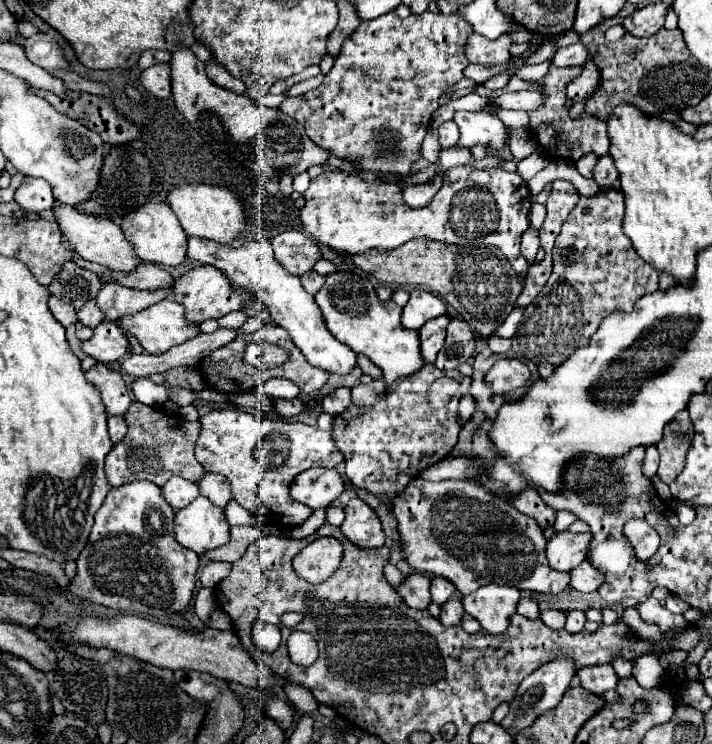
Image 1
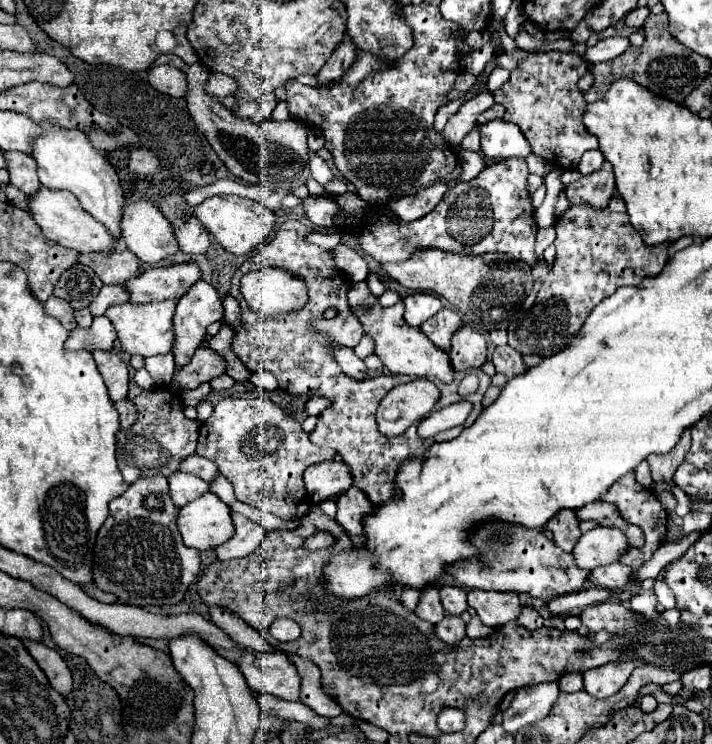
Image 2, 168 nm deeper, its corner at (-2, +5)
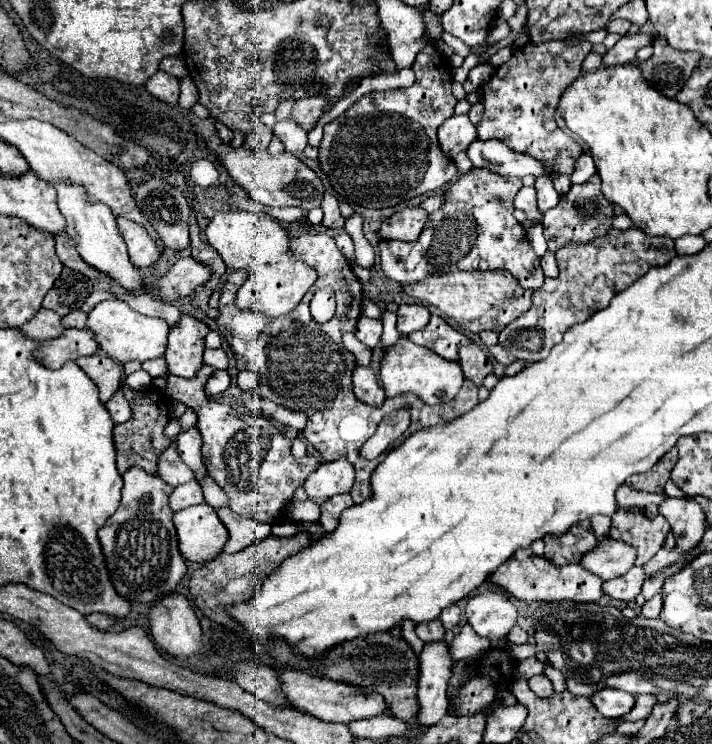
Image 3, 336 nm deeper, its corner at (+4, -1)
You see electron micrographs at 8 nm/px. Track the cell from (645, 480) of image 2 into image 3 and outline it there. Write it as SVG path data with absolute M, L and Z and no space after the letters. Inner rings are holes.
M623 484L619 490L617 490L617 504L619 508L631 508L631 506L639 506L639 508L645 508L649 504L659 504L665 496L653 496L649 492L641 492L641 490L635 490L627 484Z

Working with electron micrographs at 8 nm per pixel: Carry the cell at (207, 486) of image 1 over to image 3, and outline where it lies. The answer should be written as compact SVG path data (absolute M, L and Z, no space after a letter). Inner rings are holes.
M171 446L169 450L165 450L161 454L159 466L157 466L157 476L171 486L179 486L179 484L185 484L195 478L191 468L179 458L179 452L175 446Z

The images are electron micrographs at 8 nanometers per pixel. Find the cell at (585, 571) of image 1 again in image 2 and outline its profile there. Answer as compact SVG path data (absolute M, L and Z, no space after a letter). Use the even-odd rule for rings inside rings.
M611 564L611 566L601 566L595 568L589 576L589 582L593 582L595 586L607 588L607 590L619 590L625 588L629 578L631 578L631 568L627 568L625 564Z

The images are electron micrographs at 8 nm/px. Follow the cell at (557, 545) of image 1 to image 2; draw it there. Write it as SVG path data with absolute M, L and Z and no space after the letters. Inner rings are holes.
M599 526L595 530L585 532L579 538L579 542L573 548L573 556L579 568L593 570L599 566L619 562L627 548L627 536L623 536L621 530Z

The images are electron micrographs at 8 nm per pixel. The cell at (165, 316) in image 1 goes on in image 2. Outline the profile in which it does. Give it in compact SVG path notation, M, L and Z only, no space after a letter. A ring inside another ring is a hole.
M165 300L165 302L155 302L155 304L133 304L133 302L123 302L109 306L105 316L113 322L117 330L117 338L121 342L123 352L127 354L139 354L143 358L155 356L155 354L167 354L173 346L173 312L175 312L175 300Z

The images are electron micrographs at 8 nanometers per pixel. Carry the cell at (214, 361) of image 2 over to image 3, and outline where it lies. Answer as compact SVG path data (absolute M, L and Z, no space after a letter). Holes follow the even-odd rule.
M203 364L197 376L183 380L177 376L167 378L165 392L167 396L183 402L193 408L199 416L197 428L203 438L203 464L209 476L225 490L229 496L229 508L241 516L279 524L283 522L285 510L293 498L293 492L305 482L305 476L313 472L321 462L315 456L295 458L291 454L291 442L283 436L283 432L273 426L265 416L257 414L239 414L227 404L209 402L205 396L205 382L213 374L209 364Z

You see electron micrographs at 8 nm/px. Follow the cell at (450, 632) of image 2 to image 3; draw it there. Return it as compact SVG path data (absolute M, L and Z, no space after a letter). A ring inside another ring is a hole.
M445 640L427 642L421 656L421 676L419 676L419 716L417 720L425 726L437 724L449 706L447 684L453 674L455 660L449 654L449 644Z

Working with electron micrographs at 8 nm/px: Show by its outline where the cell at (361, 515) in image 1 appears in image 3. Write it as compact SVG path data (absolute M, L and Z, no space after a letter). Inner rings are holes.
M335 494L331 496L325 504L321 504L321 526L327 530L327 532L333 532L333 528L339 526L339 516L345 508L353 506L353 498L349 494Z

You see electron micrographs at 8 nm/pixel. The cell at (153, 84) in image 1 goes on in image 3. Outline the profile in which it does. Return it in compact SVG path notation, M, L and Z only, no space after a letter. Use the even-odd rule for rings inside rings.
M157 72L151 76L151 80L145 84L147 92L151 92L155 98L167 102L167 104L177 104L179 100L179 80L167 72Z

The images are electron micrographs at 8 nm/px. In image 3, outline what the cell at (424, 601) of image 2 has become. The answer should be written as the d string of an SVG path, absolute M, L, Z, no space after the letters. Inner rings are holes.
M429 620L429 622L419 622L415 632L423 642L433 642L433 640L441 640L443 638L445 628L443 628L441 620Z

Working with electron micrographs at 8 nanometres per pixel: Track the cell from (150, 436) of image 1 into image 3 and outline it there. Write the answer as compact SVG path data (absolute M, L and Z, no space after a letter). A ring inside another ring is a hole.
M121 386L121 390L131 404L133 418L125 424L115 426L115 430L113 430L113 442L115 442L115 450L117 450L117 470L121 474L125 474L129 468L139 466L149 474L157 474L157 458L173 444L173 440L169 440L163 434L163 430L171 418L169 416L169 398L159 388L147 388L141 392L135 392L129 386Z

